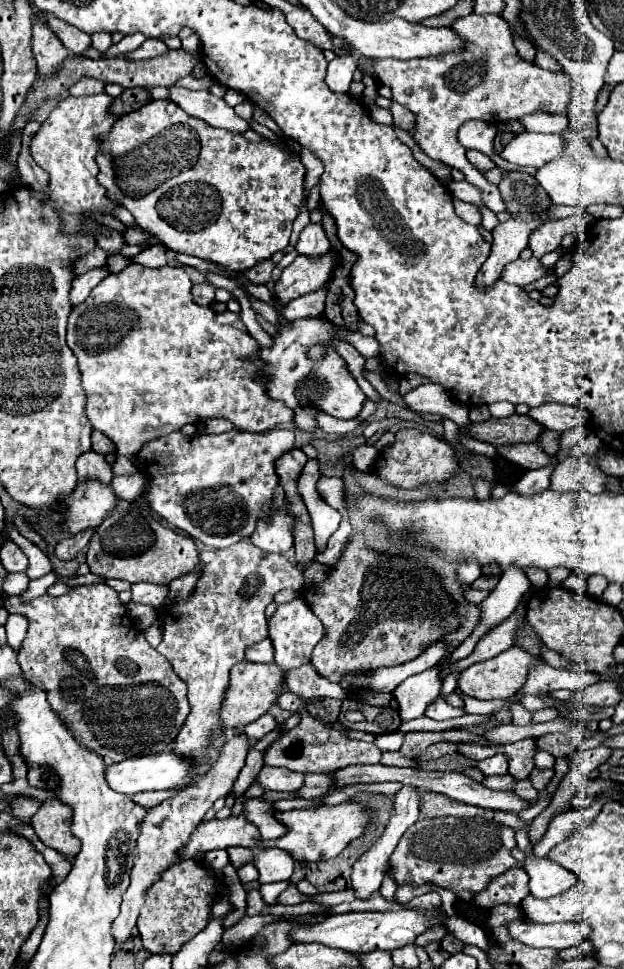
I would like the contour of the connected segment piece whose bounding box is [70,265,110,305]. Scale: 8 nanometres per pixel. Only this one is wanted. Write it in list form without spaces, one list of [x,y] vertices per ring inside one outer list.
[[[104,265],[104,267],[90,269],[88,273],[76,277],[74,283],[72,283],[72,291],[70,291],[70,301],[72,301],[72,305],[82,303],[82,301],[88,297],[88,293],[90,293],[102,279],[106,279],[108,275],[110,275],[110,269]]]

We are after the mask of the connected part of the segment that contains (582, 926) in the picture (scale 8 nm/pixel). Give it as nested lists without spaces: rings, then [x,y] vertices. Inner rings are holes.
[[[530,919],[508,923],[508,929],[516,941],[522,941],[530,947],[552,947],[552,949],[574,947],[582,939],[588,939],[588,935],[592,931],[592,927],[582,921],[542,925],[542,923],[534,923]]]

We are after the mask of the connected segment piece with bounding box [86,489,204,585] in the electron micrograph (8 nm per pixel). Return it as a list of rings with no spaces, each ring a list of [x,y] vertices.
[[[148,489],[142,491],[138,501],[124,501],[122,511],[108,515],[96,529],[86,551],[86,563],[90,571],[106,579],[122,579],[128,583],[146,581],[154,585],[168,585],[170,581],[188,573],[202,575],[200,569],[204,565],[196,543],[190,537],[178,535],[156,521],[150,513],[152,509],[146,493]]]

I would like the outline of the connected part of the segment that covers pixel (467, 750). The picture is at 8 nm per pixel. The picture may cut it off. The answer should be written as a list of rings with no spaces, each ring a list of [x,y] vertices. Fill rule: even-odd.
[[[458,743],[458,753],[468,759],[480,761],[480,759],[488,759],[488,757],[496,755],[498,747],[488,747],[488,745],[480,745],[480,743]]]

